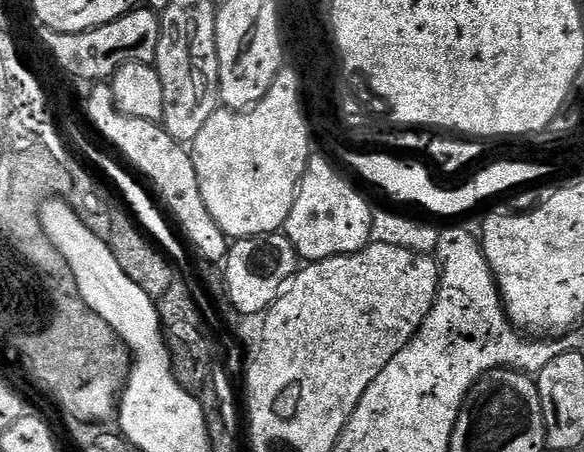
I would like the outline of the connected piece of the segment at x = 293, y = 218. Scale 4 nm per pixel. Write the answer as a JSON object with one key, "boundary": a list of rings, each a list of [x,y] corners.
{"boundary":[[[316,157],[287,217],[285,233],[295,253],[308,263],[355,254],[371,242],[372,217],[367,206]]]}

